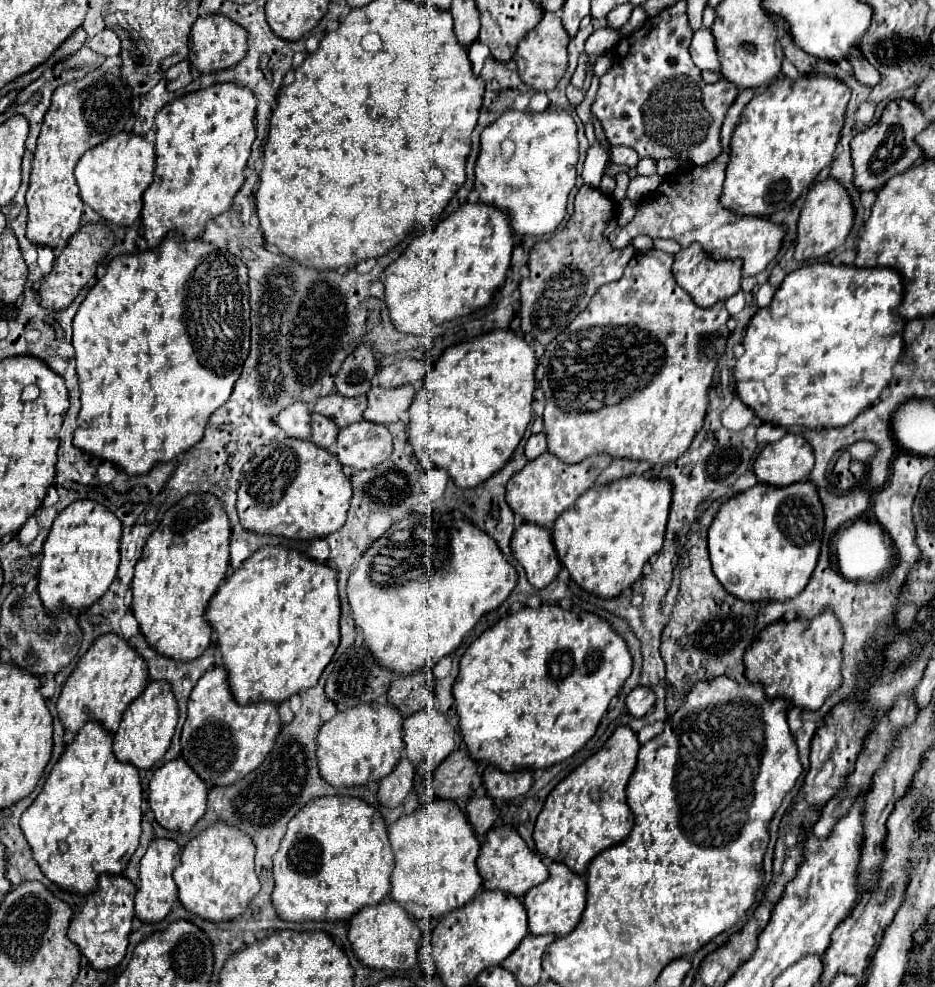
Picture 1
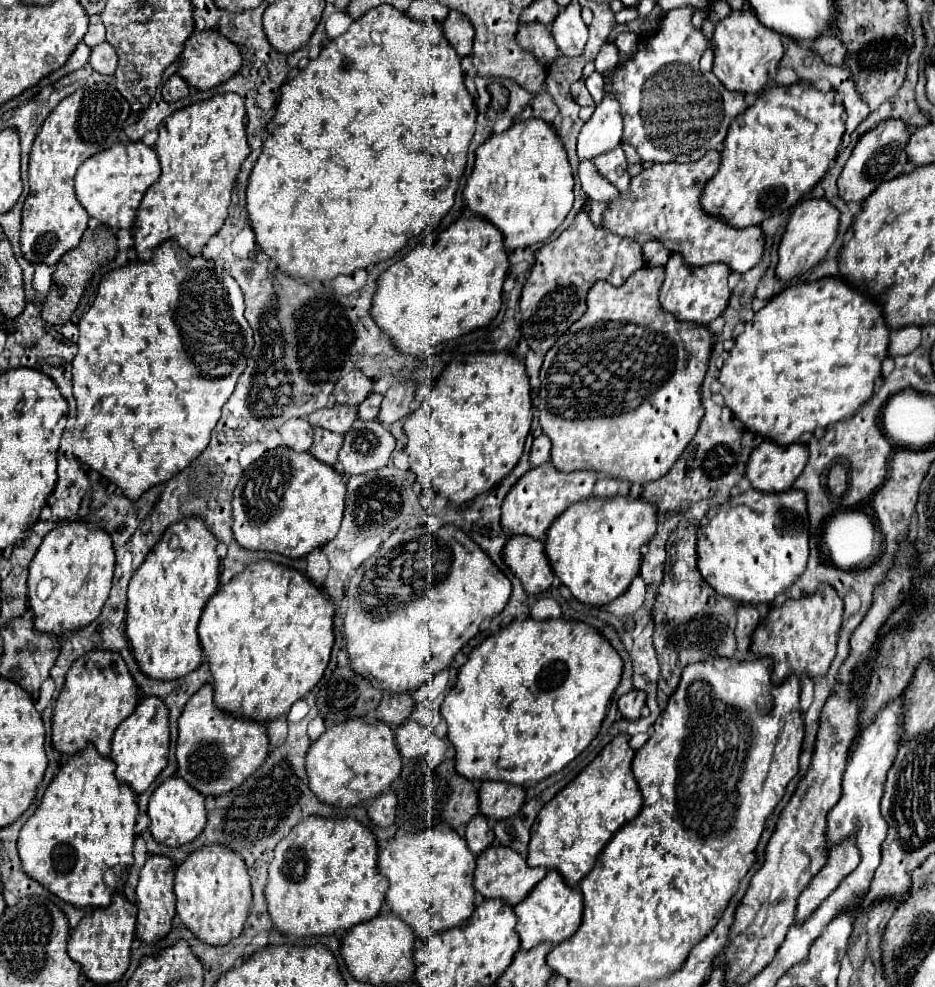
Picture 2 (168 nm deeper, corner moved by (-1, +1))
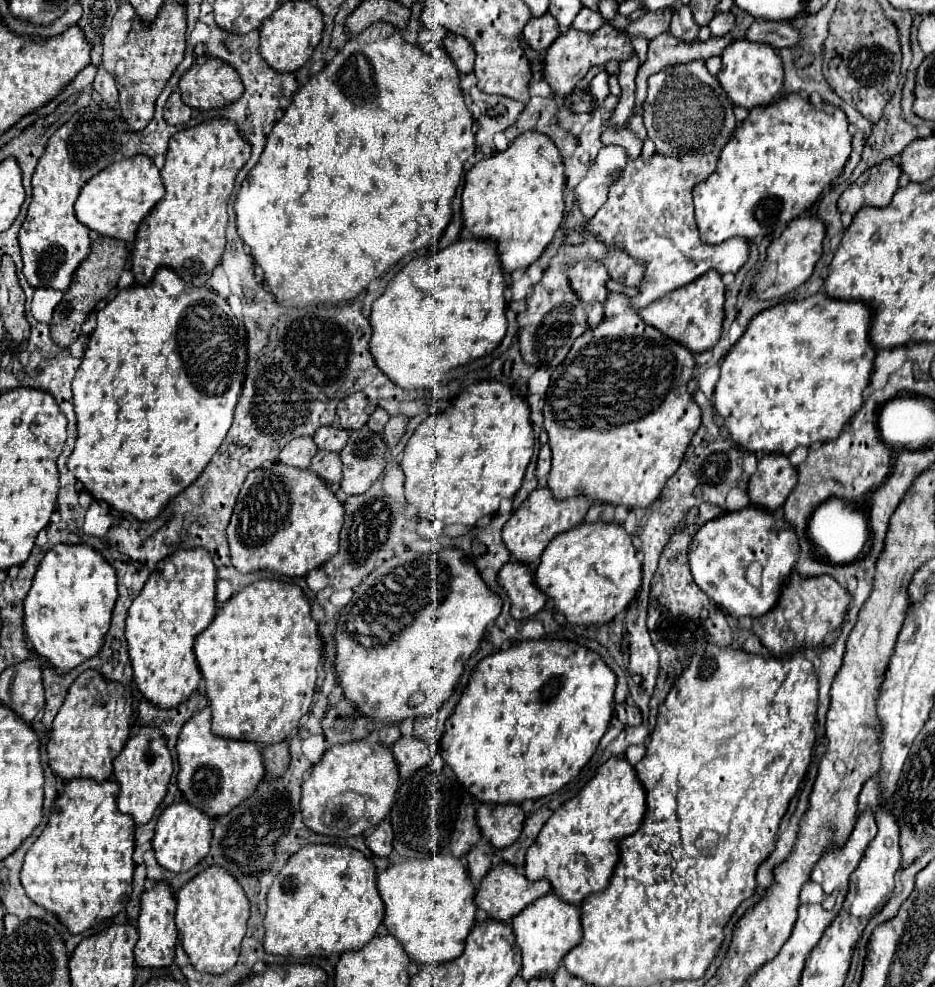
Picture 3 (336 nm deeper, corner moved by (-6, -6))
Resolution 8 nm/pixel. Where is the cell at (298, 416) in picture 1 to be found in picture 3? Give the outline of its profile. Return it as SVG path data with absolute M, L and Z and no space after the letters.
M299 436L293 438L279 454L279 462L295 466L295 468L309 468L311 458L315 456L317 448L311 436Z

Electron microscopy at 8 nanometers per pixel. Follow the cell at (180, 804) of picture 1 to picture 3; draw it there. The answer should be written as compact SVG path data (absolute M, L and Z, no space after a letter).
M185 800L175 802L161 812L161 816L155 824L155 836L153 836L151 844L155 850L155 858L163 868L167 868L171 872L185 872L185 870L193 868L201 858L205 858L209 852L211 818L203 810L191 808Z

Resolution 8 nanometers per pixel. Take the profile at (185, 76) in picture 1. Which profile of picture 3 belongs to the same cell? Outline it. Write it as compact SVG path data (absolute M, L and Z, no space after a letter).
M173 92L165 104L165 120L169 124L183 124L191 118L191 108L181 100L179 92Z

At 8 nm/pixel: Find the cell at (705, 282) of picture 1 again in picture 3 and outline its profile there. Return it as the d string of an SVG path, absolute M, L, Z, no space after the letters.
M711 270L691 282L691 286L683 286L683 290L675 290L675 294L667 294L667 298L659 298L659 302L651 302L651 306L645 306L641 310L641 318L669 338L675 338L677 342L687 346L691 352L699 354L713 348L721 336L725 318L723 304L725 286L721 274L715 274L715 270Z

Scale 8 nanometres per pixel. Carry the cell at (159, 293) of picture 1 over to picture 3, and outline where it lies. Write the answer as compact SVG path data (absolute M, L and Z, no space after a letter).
M159 268L149 284L133 284L121 290L111 302L105 304L103 310L97 312L97 328L91 334L91 340L85 348L81 366L73 378L73 404L77 414L77 444L67 460L67 468L71 474L83 482L83 486L93 494L93 498L107 502L117 512L127 512L137 520L151 520L155 518L161 508L185 490L195 478L203 472L211 456L217 452L217 446L223 442L227 430L233 424L233 412L237 404L237 396L241 392L241 384L245 380L245 366L247 362L247 332L243 322L231 312L225 298L221 298L213 288L195 286L185 282L177 272L171 268Z

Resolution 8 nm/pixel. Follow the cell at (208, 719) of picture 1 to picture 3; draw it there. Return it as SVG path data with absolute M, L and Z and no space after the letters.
M209 706L199 710L187 726L183 726L177 742L179 760L179 790L183 798L195 808L207 812L209 816L223 816L233 810L239 802L247 800L261 778L265 776L261 748L255 742L231 740L211 734L211 710Z

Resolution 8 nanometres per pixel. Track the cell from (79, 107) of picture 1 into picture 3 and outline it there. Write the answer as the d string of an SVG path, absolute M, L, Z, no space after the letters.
M99 104L99 106L89 106L89 108L81 108L77 110L69 122L65 122L47 142L47 148L43 152L43 156L39 158L39 164L35 168L33 174L33 198L31 198L31 206L27 210L27 218L21 226L19 232L19 244L21 244L21 256L23 256L23 274L27 278L27 282L37 288L37 286L45 286L45 288L55 288L55 290L67 290L71 284L71 276L75 272L75 268L87 258L89 254L89 228L77 220L75 216L75 202L77 196L83 188L83 184L95 176L97 172L101 172L103 168L107 168L111 162L115 162L119 158L121 152L121 136L123 132L129 130L125 118L111 108L109 104Z

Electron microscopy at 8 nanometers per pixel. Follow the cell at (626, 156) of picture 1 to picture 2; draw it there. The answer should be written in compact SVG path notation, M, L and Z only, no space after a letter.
M620 145L614 147L612 151L606 151L598 157L594 157L592 163L598 169L598 173L602 173L602 177L606 177L616 189L624 191L628 187L628 183L630 183L630 175L626 171L628 161L626 161L626 155Z

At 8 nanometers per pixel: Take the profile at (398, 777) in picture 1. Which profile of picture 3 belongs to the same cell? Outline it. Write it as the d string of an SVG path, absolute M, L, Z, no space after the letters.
M383 820L373 828L373 834L367 836L367 848L375 856L389 856L393 850L393 828L389 820Z

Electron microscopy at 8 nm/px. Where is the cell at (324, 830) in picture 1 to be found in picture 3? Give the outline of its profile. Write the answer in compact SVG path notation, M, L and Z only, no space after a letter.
M305 844L275 876L267 892L265 950L281 956L331 956L343 950L363 948L385 916L385 904L377 892L375 864L359 850L341 844Z

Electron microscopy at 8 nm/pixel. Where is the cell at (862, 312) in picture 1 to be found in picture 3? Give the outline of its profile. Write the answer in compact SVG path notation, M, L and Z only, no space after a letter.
M817 292L813 296L807 296L803 300L789 300L781 302L777 306L771 306L767 310L761 310L747 326L745 334L739 338L739 342L729 350L725 362L721 364L721 376L715 386L715 410L725 418L725 428L729 430L731 438L747 448L749 452L763 452L763 454L791 454L797 446L811 446L813 442L827 442L831 438L837 438L845 424L851 420L851 416L863 406L863 392L867 390L873 374L873 364L877 356L877 348L871 346L869 328L873 322L873 312L869 306L857 300L835 300L829 298L825 292Z

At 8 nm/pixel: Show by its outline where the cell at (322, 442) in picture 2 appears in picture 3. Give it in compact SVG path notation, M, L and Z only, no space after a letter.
M319 450L315 454L315 458L311 460L309 470L313 470L317 476L327 480L329 484L337 486L341 482L341 454L329 452L329 450Z

